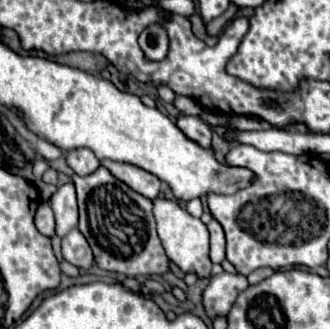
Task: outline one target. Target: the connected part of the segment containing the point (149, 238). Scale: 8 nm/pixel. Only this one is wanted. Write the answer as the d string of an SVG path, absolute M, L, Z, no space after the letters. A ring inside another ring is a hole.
M65 156L51 162L51 166L69 174L69 178L75 182L79 200L79 230L85 234L99 268L125 276L161 276L169 270L169 258L157 236L153 202L149 198L143 198L129 186L121 184L103 166L83 178L71 172Z

